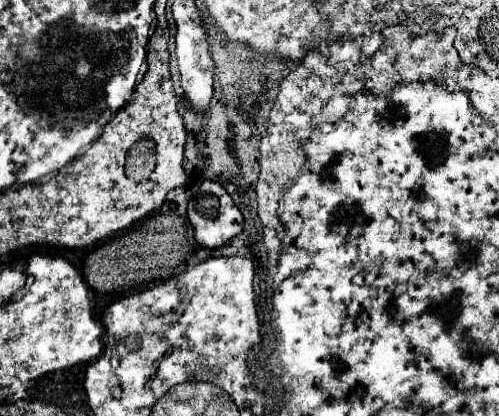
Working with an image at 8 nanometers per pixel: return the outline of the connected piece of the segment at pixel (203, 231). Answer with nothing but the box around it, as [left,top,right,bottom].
[188,181,244,249]

